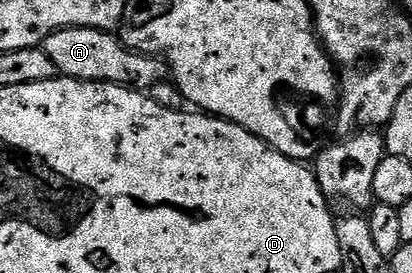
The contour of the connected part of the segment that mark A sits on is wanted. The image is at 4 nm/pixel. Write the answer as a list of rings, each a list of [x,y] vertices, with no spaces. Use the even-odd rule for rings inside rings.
[[[70,26],[53,32],[41,48],[45,56],[53,60],[56,75],[82,82],[118,82],[147,92],[169,74],[169,67],[162,57],[137,54],[124,46],[114,33],[95,30],[92,26]]]

